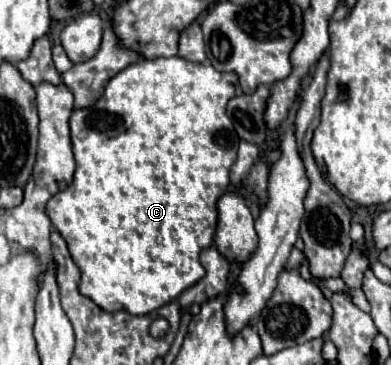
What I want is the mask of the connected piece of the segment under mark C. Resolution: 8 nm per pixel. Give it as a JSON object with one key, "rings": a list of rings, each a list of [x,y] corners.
{"rings":[[[171,56],[171,58],[155,58],[155,60],[139,60],[125,70],[121,70],[117,76],[113,76],[103,92],[103,98],[95,102],[91,108],[75,110],[71,114],[71,142],[73,142],[73,152],[75,152],[75,176],[73,182],[63,190],[57,192],[47,204],[45,204],[45,214],[53,222],[53,226],[59,230],[63,240],[69,246],[73,262],[81,270],[81,284],[79,292],[87,298],[91,298],[97,306],[101,306],[107,312],[117,312],[117,310],[127,310],[129,314],[141,316],[149,314],[155,308],[161,308],[175,300],[183,290],[195,286],[203,276],[205,268],[199,262],[201,250],[209,248],[213,244],[215,236],[215,226],[217,226],[217,200],[229,190],[229,170],[235,162],[237,156],[237,146],[239,146],[239,136],[233,128],[233,122],[229,120],[225,106],[227,102],[235,96],[235,86],[229,80],[233,74],[217,72],[213,66],[197,64],[183,60],[181,56]]]}

